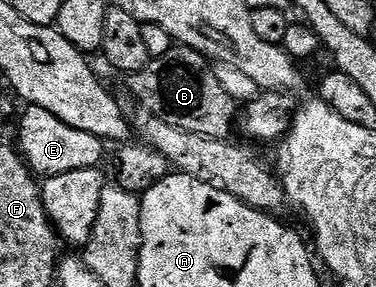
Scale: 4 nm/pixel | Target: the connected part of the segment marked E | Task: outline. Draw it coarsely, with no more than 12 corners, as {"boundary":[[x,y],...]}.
{"boundary":[[26,106],[20,154],[37,177],[100,168],[106,144]]}

